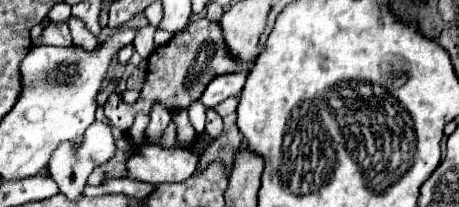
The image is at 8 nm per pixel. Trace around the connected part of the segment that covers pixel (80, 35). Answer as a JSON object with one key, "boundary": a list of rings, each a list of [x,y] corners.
{"boundary":[[[71,17],[71,19],[69,19],[69,29],[71,29],[71,35],[73,35],[75,47],[81,47],[81,49],[87,51],[87,53],[91,53],[91,51],[97,49],[99,41],[97,41],[95,35],[91,35],[91,33],[87,31],[87,27],[83,25],[83,21]]]}

